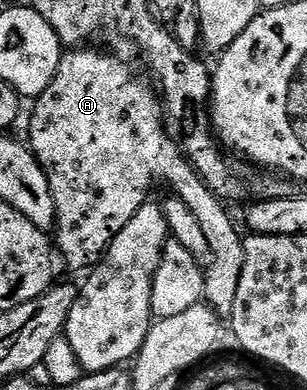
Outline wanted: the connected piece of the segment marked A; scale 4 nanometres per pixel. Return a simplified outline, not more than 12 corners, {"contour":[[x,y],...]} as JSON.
{"contour":[[64,51],[34,101],[53,244],[90,269],[168,184],[230,317],[243,241],[115,56]]}

